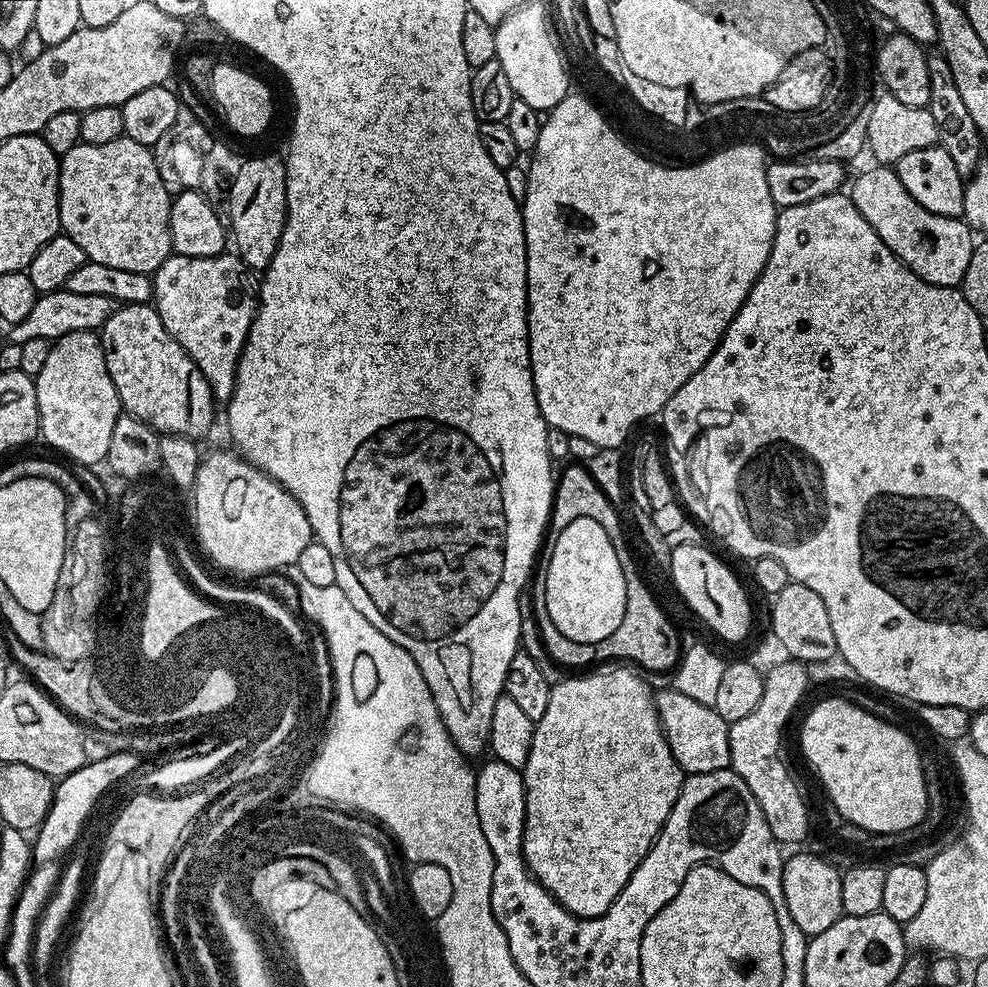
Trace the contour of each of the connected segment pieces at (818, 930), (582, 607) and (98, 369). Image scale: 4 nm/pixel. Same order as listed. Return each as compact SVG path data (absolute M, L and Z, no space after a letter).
M796 850L791 857L790 855L784 862L784 873L782 874L782 890L786 898L786 906L790 910L790 918L794 918L794 922L798 926L798 930L802 930L805 937L811 938L822 934L822 930L830 930L830 926L834 926L834 922L838 922L840 917L844 915L844 907L842 906L842 882L840 881L842 872L838 867L835 868L828 860L823 860L820 856L815 856L812 852L800 852L804 850Z
M574 518L562 534L554 542L554 554L550 558L546 574L546 610L550 610L550 622L558 626L558 630L566 638L595 642L602 638L610 638L614 630L622 622L622 614L626 610L626 578L622 565L618 563L618 554L614 554L614 546L610 546L610 538L606 530L594 518Z
M71 332L55 341L46 366L36 377L40 436L52 448L65 452L80 464L96 464L105 459L114 422L122 415L118 390L110 382L106 358L96 332Z

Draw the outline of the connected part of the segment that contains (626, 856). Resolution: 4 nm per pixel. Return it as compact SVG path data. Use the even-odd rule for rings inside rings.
M550 700L546 705L546 714L542 714L540 720L535 721L532 729L532 745L530 746L530 758L526 758L524 767L524 789L526 790L526 818L524 819L524 861L528 864L528 870L536 881L539 882L547 892L553 896L559 904L561 904L567 912L581 918L591 918L594 916L603 916L613 902L618 898L618 894L626 886L626 882L630 882L630 878L634 874L634 870L642 862L642 858L646 858L646 854L652 849L652 844L660 835L662 826L666 822L666 818L670 814L670 810L674 806L674 802L680 793L680 787L684 785L686 779L685 773L681 772L678 762L674 758L674 754L670 750L670 746L664 737L664 728L660 725L660 719L656 713L656 702L653 700Z

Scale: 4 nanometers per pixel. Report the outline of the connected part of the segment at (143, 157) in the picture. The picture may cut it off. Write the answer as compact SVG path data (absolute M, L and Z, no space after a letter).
M122 135L102 146L78 143L60 157L60 227L63 235L82 246L91 263L114 266L114 270L155 273L168 256L173 255L170 238L170 210L173 197L169 185L162 182L156 165L156 153L149 145Z

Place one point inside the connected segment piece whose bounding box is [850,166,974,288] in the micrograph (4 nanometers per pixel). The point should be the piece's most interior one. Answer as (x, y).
(937, 248)

